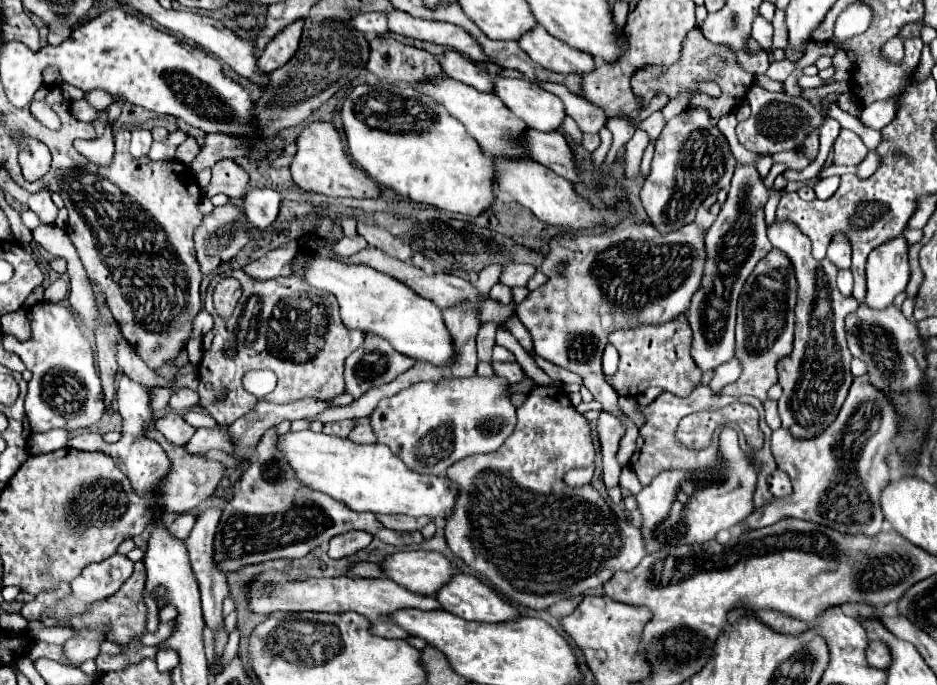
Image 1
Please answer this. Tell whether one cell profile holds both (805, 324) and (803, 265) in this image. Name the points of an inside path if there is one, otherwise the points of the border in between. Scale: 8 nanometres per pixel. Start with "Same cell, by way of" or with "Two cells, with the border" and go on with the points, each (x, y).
Same cell, by way of (808, 295)

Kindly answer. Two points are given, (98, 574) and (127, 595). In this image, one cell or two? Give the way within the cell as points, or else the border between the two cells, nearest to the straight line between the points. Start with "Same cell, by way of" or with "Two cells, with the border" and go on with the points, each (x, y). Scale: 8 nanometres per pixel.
Two cells, with the border (71, 618), (73, 615), (83, 614), (92, 602), (108, 598), (108, 596), (117, 592), (122, 587), (122, 584), (133, 574), (135, 562)

